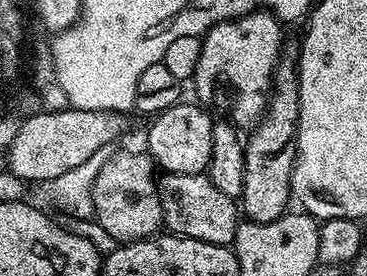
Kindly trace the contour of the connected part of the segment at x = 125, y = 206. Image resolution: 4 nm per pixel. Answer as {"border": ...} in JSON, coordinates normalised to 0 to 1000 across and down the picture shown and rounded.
{"border":[[[403,551],[384,554],[319,554],[300,565],[286,587],[286,601],[259,634],[253,667],[253,786],[275,812],[275,830],[297,859],[311,859],[319,880],[390,870],[420,855],[441,826],[439,797],[439,725],[428,688],[433,656],[422,638],[422,601],[414,569]]]}

